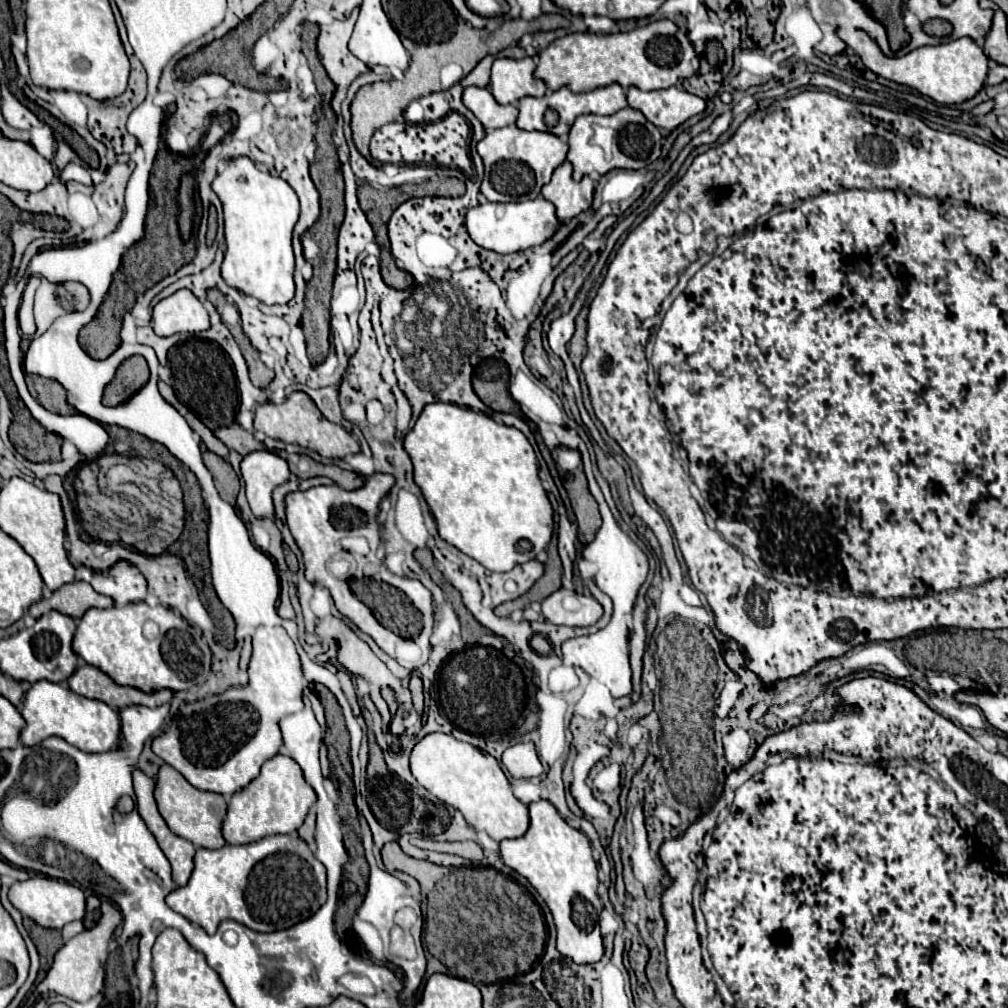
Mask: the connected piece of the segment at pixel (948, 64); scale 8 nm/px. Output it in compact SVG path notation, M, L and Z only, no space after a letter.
M853 30L853 32L839 32L839 38L851 46L863 60L863 64L875 72L877 76L883 76L887 80L893 80L897 84L911 86L919 90L923 96L933 98L935 102L941 104L957 104L973 98L985 82L987 76L987 56L983 50L969 38L959 38L947 44L937 44L937 46L923 46L917 48L901 58L887 58L879 46L869 38L867 32Z

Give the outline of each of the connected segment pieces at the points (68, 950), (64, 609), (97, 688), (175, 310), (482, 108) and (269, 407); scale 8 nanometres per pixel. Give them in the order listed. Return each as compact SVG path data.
M109 900L101 902L101 918L97 922L97 926L93 926L91 930L83 930L81 934L77 934L75 938L71 938L57 954L53 960L51 970L47 972L45 980L37 986L39 994L45 992L55 992L61 994L65 998L71 998L75 1002L87 1002L97 994L103 994L105 964L109 954L109 940L115 932L115 928L121 924L121 912L115 904L111 904Z
M71 582L71 584L65 584L63 588L59 588L57 592L53 592L51 598L43 598L43 600L35 602L29 608L29 614L37 620L45 612L57 610L61 614L67 614L67 616L79 620L93 606L95 608L111 608L113 598L95 592L93 586L87 582Z
M89 664L79 666L73 672L73 676L67 678L67 684L75 694L81 694L81 696L93 698L93 700L101 700L115 710L121 710L121 708L133 706L133 704L157 708L161 704L167 704L173 698L173 694L169 690L145 694L137 688L119 686L107 674L103 674L101 670L97 670L95 666L89 666Z
M179 290L161 300L153 310L153 330L157 336L179 332L203 332L209 328L209 314L191 290Z
M477 86L465 88L463 104L477 116L477 120L485 126L485 130L513 126L517 120L517 108L511 104L507 106L497 104L497 100L487 88L477 88Z
M305 392L291 394L283 404L263 404L255 412L255 428L265 432L269 438L281 440L285 444L299 444L309 450L319 452L325 458L345 458L359 452L359 444L337 424L329 422L315 402Z

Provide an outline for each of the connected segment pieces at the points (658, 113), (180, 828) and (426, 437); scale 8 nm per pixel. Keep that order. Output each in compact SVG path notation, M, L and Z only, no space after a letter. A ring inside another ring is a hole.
M631 86L627 90L627 102L631 108L641 110L649 122L667 130L677 128L691 116L701 114L705 110L705 100L677 86L671 86L667 90L651 90L651 92L643 92Z
M163 764L157 774L155 800L157 800L161 816L165 818L173 834L193 842L197 848L223 848L225 846L225 840L221 836L221 824L227 812L227 802L221 794L197 790L175 768L169 768L169 764Z
M427 404L405 436L405 450L415 466L415 482L421 488L443 540L475 558L493 572L509 572L517 564L533 560L551 540L553 508L539 480L535 450L517 428L497 424L491 416L455 404Z

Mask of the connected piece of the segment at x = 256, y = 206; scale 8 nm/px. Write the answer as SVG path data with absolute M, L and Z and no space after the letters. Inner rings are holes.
M247 156L231 158L227 168L215 176L211 188L225 212L227 252L221 264L223 280L265 304L287 304L295 294L291 234L299 218L297 194L283 178L257 170Z

